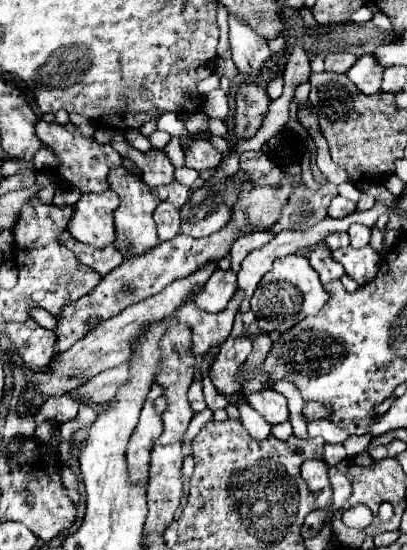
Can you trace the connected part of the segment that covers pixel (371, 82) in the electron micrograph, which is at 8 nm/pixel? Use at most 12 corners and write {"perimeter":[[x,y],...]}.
{"perimeter":[[371,54],[347,76],[363,94],[381,90],[383,66]]}

